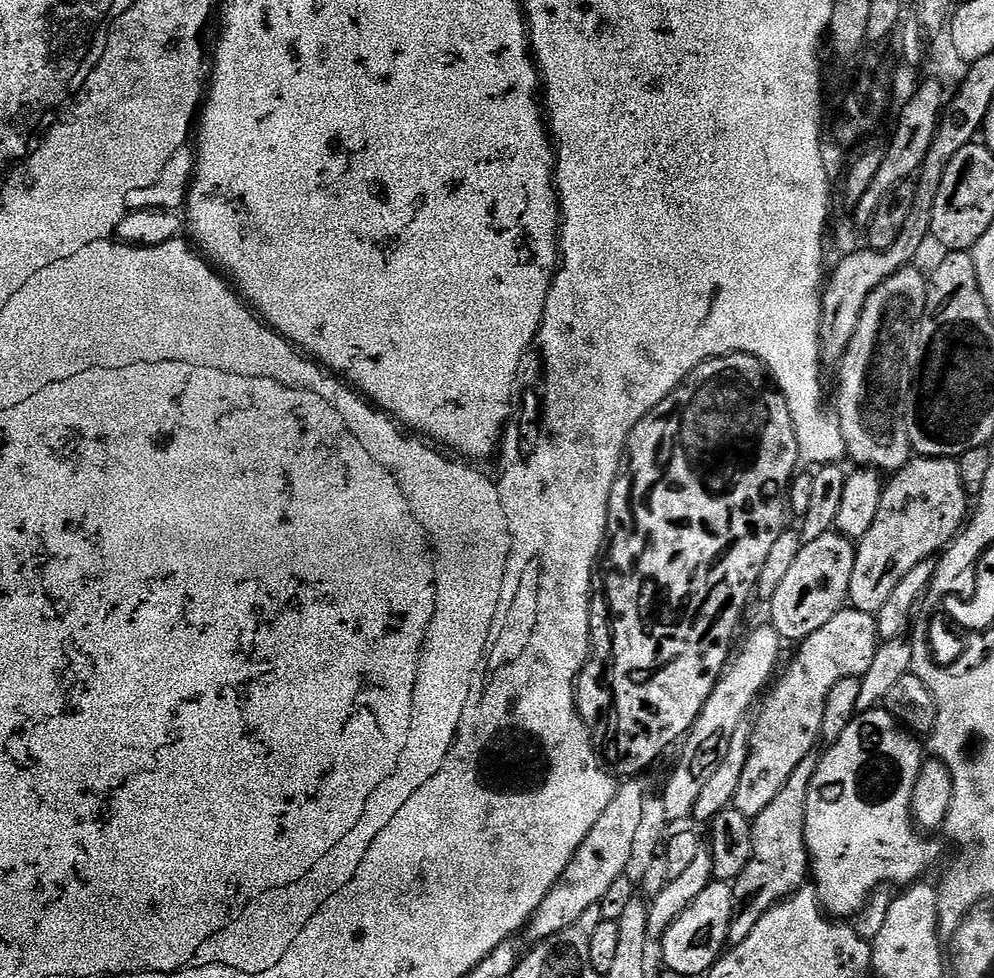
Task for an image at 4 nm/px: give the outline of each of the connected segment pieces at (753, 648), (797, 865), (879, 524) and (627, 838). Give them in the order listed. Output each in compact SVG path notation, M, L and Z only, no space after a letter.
M764 622L761 628L754 629L741 648L739 645L734 659L714 686L710 698L706 698L706 706L702 706L694 726L683 741L684 749L680 752L680 761L677 762L676 769L673 770L672 777L664 788L662 803L665 806L665 818L668 822L684 819L687 821L691 817L706 781L713 776L714 770L718 770L730 746L730 738L734 738L734 730L738 730L738 726L745 723L747 716L744 715L748 711L749 713L753 711L762 693L773 683L781 667L780 647L782 647L780 635L768 622Z
M851 676L842 678L842 682L838 682L834 690L830 690L830 698L826 698L826 714L822 714L822 730L810 754L806 754L806 758L798 762L794 774L786 778L786 786L778 790L774 802L770 802L770 806L766 806L766 810L762 810L762 814L758 814L752 820L752 857L746 870L742 870L742 874L732 884L736 910L728 931L729 945L750 938L750 930L758 926L766 910L770 910L780 901L788 899L800 888L805 887L810 876L808 847L804 841L806 798L810 794L810 782L814 774L818 774L818 766L825 752L829 752L838 742L838 738L842 738L842 730L846 730L846 726L858 714L856 707L859 689L860 677Z
M922 456L891 473L874 526L870 526L866 538L856 544L854 574L850 574L848 591L851 607L873 614L879 612L886 598L894 594L894 586L898 586L918 562L943 553L960 535L969 516L970 495L963 486L960 466L955 459Z
M628 778L617 787L610 806L602 810L594 830L586 834L582 846L574 854L570 866L558 878L558 882L542 898L542 906L533 914L526 925L526 933L532 942L539 942L574 926L590 906L600 904L602 897L610 891L610 886L617 878L625 876L630 854L633 853L633 841L638 826L641 825L643 808L650 804L648 784L644 778Z

